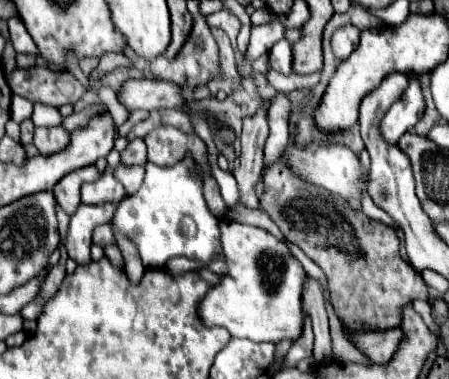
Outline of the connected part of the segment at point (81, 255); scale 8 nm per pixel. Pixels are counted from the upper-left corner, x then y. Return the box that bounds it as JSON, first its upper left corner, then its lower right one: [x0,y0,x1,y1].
[66,205,114,265]

